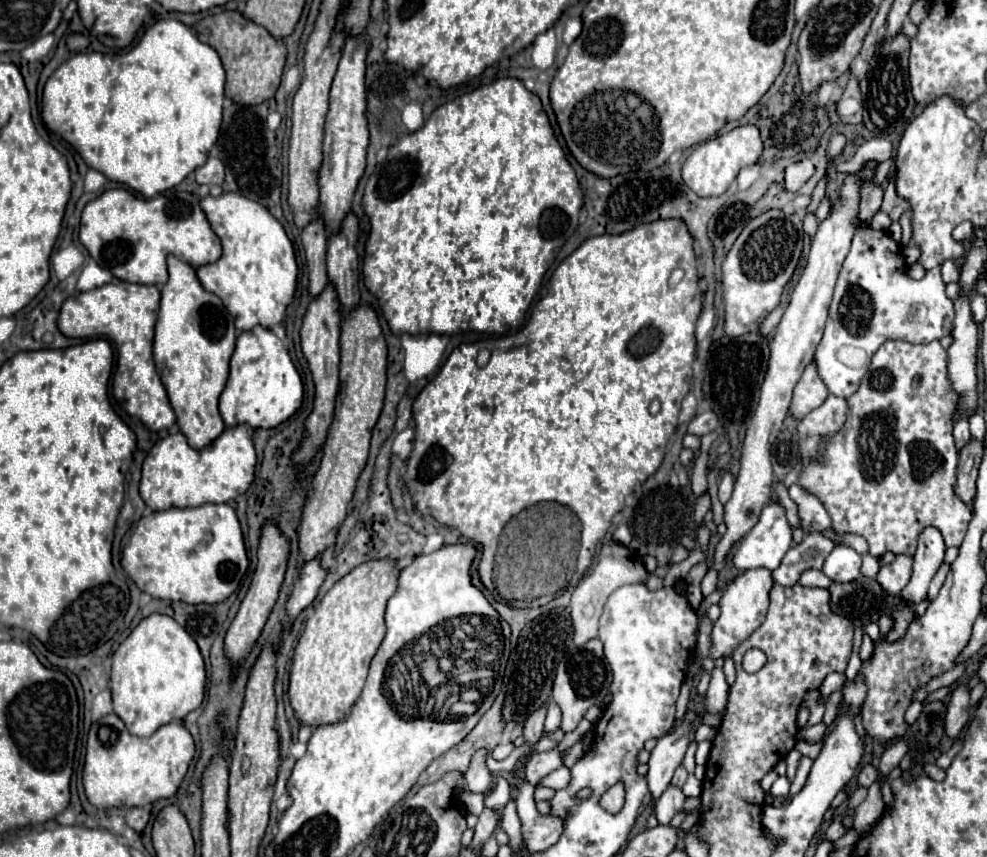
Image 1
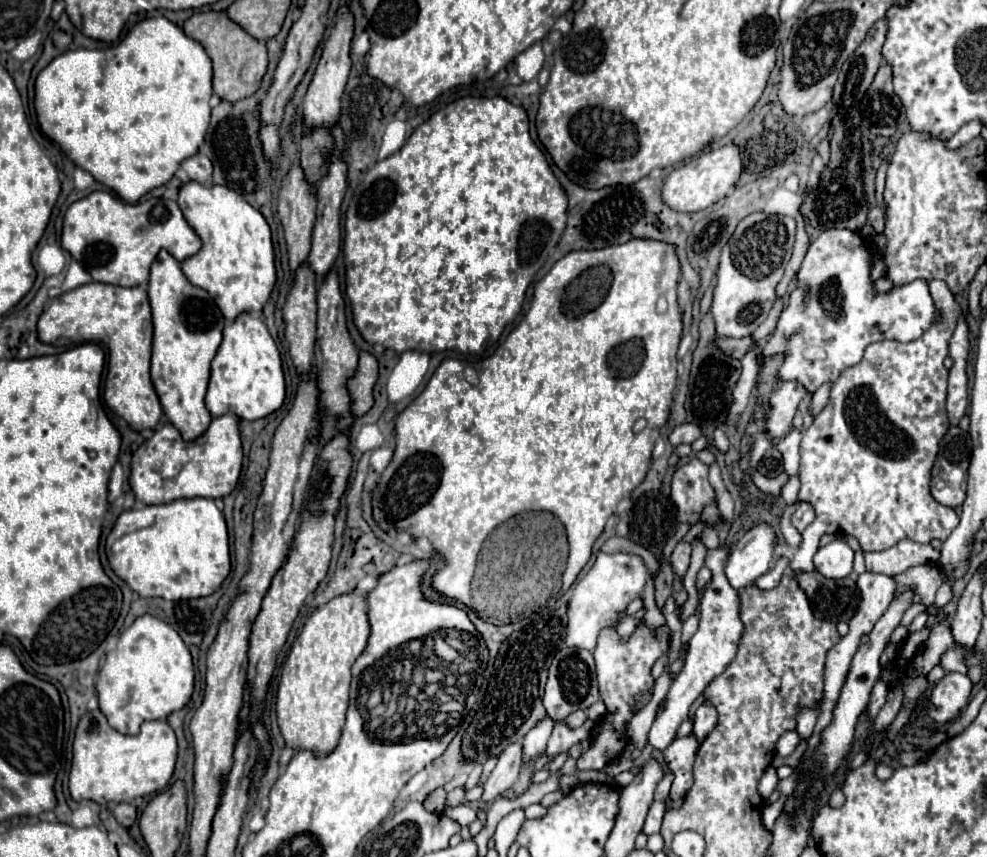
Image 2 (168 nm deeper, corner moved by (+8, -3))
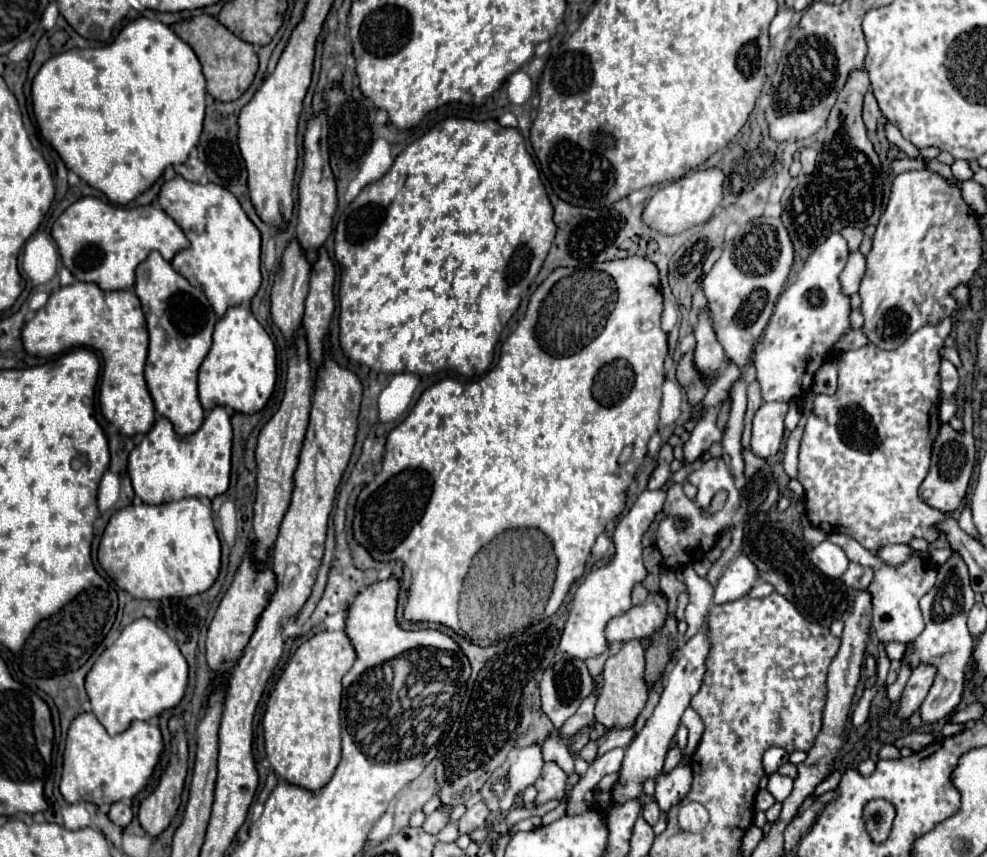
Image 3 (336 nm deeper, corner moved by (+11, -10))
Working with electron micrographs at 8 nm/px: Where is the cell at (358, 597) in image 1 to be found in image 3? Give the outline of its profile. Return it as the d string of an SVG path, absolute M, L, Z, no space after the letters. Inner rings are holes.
M345 629L321 631L303 641L275 685L263 717L265 751L273 771L287 783L319 791L341 761L341 679L355 661Z

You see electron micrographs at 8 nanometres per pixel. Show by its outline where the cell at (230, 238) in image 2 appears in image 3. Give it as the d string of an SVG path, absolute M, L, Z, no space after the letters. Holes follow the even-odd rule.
M177 175L161 187L159 203L191 243L189 249L173 257L171 265L175 271L187 277L191 285L203 289L219 317L223 317L229 307L249 303L261 287L261 233L245 215L237 197L221 185L191 183Z

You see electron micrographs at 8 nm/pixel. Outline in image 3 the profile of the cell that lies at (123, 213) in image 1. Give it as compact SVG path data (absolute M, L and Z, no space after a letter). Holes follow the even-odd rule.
M83 197L69 205L55 221L51 235L59 247L63 265L73 277L77 281L97 283L103 291L133 289L135 269L151 251L159 251L171 261L179 251L189 247L185 233L161 207L147 205L129 209L103 203L97 197Z

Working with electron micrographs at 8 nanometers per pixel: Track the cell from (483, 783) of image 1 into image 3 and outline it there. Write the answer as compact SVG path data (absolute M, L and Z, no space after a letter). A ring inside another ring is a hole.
M441 805L439 809L435 809L431 815L427 815L425 823L423 823L423 829L427 833L439 833L447 823L449 823L449 817L453 813L453 807L451 805Z

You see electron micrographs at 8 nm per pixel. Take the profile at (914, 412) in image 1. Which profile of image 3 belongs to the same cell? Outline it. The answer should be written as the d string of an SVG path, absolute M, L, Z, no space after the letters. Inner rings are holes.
M943 317L939 323L931 325L923 325L921 329L917 329L903 345L899 345L897 349L893 351L885 351L885 349L879 349L875 347L873 343L867 343L865 347L861 349L855 349L855 351L847 351L847 353L841 353L839 359L837 359L837 371L839 371L839 385L837 385L837 391L833 395L817 395L815 397L815 409L813 413L809 415L807 419L807 425L805 425L805 433L803 433L803 439L801 439L801 451L799 451L799 483L803 485L805 489L805 511L807 511L807 519L813 527L819 527L821 531L825 533L845 533L859 541L869 553L877 555L885 545L891 545L891 543L909 543L911 539L925 539L929 543L937 541L941 531L939 531L939 523L947 517L943 515L941 511L929 507L927 503L923 503L919 499L919 485L921 481L925 479L925 475L929 473L929 467L931 467L931 449L933 449L933 441L937 439L939 435L939 403L941 403L941 377L939 377L939 363L941 363L941 349L945 347L945 339L951 335L951 329L953 329L953 319L951 317Z

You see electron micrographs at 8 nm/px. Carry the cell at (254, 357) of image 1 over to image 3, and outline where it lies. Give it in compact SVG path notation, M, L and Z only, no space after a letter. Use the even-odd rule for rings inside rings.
M231 307L225 317L221 317L215 325L213 333L213 345L211 351L207 353L205 361L201 363L199 369L199 401L205 411L211 411L213 407L231 407L235 413L245 413L253 415L259 413L267 401L273 395L275 381L277 381L277 355L275 355L275 345L267 331L261 327L261 323L253 317L253 313L247 307Z

